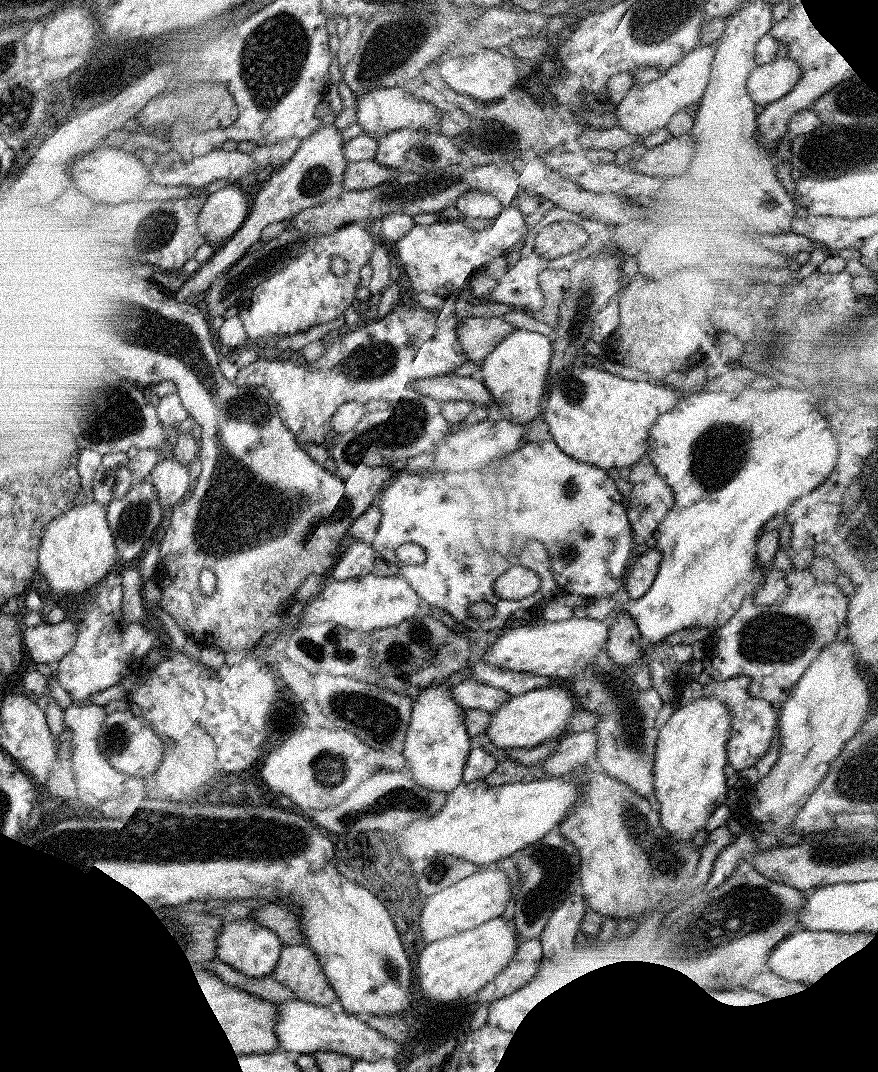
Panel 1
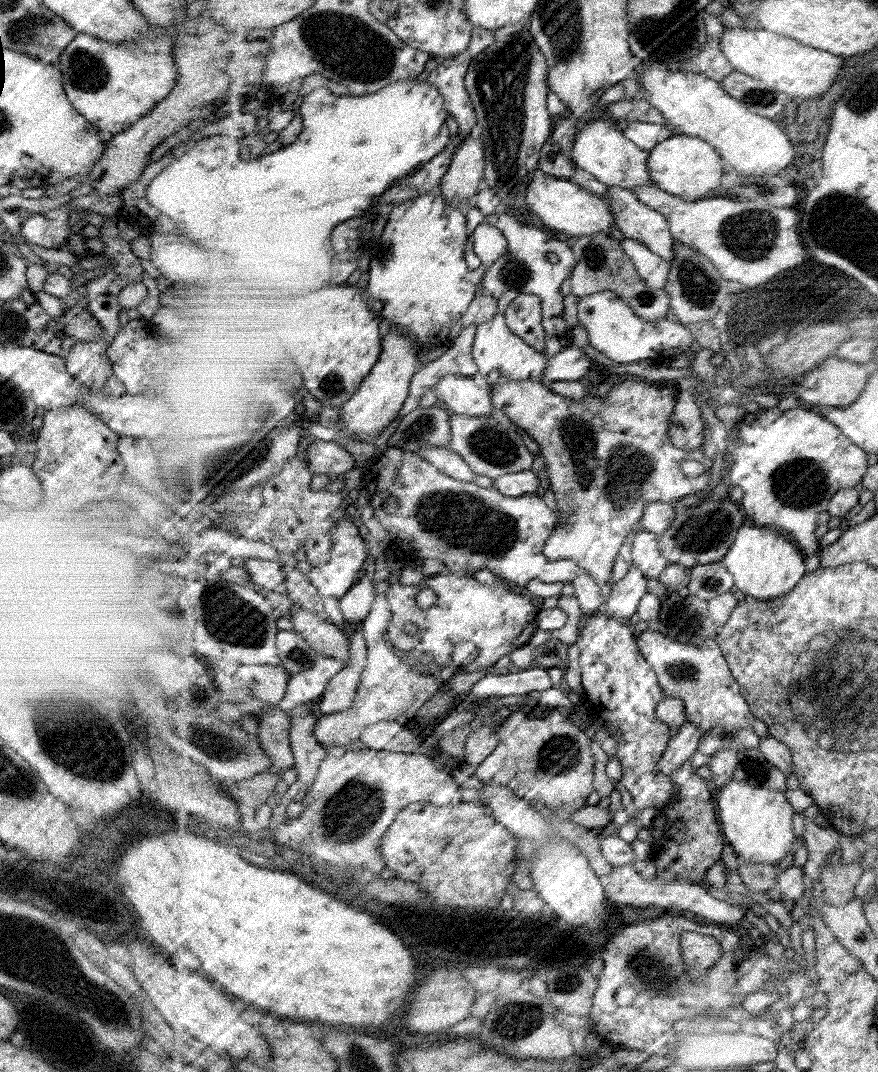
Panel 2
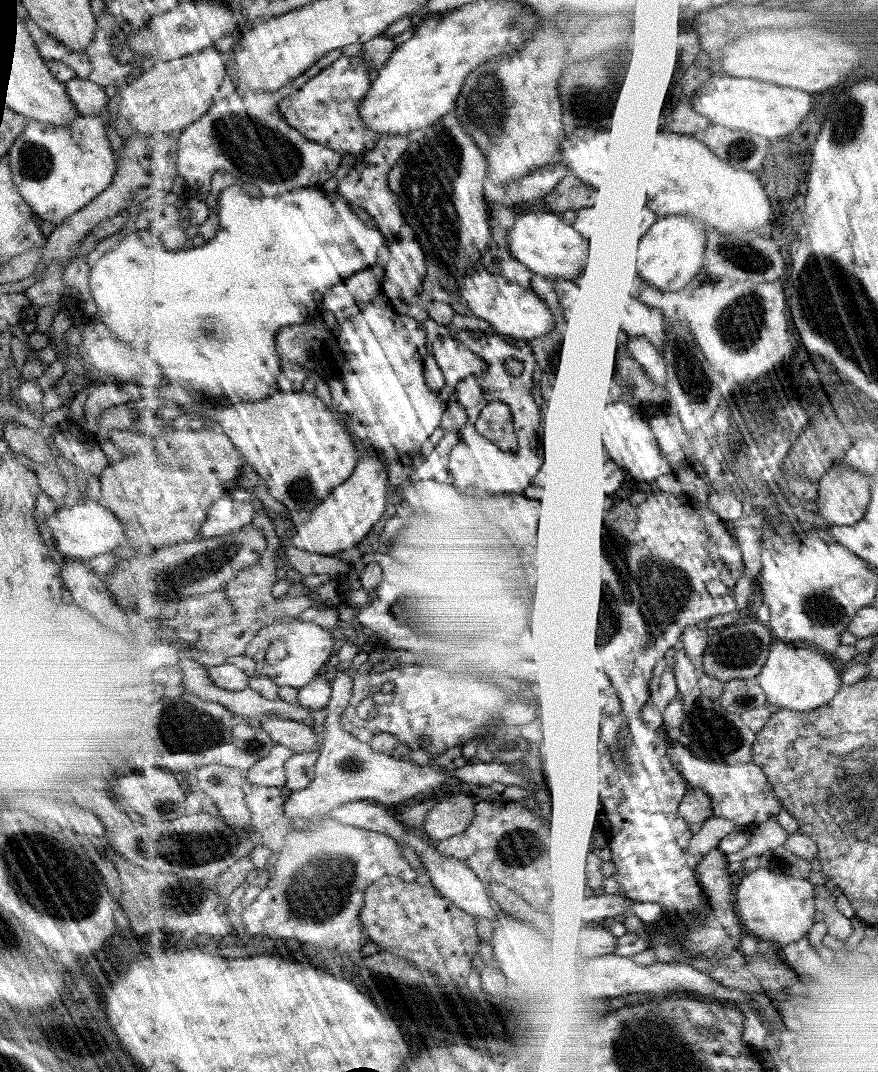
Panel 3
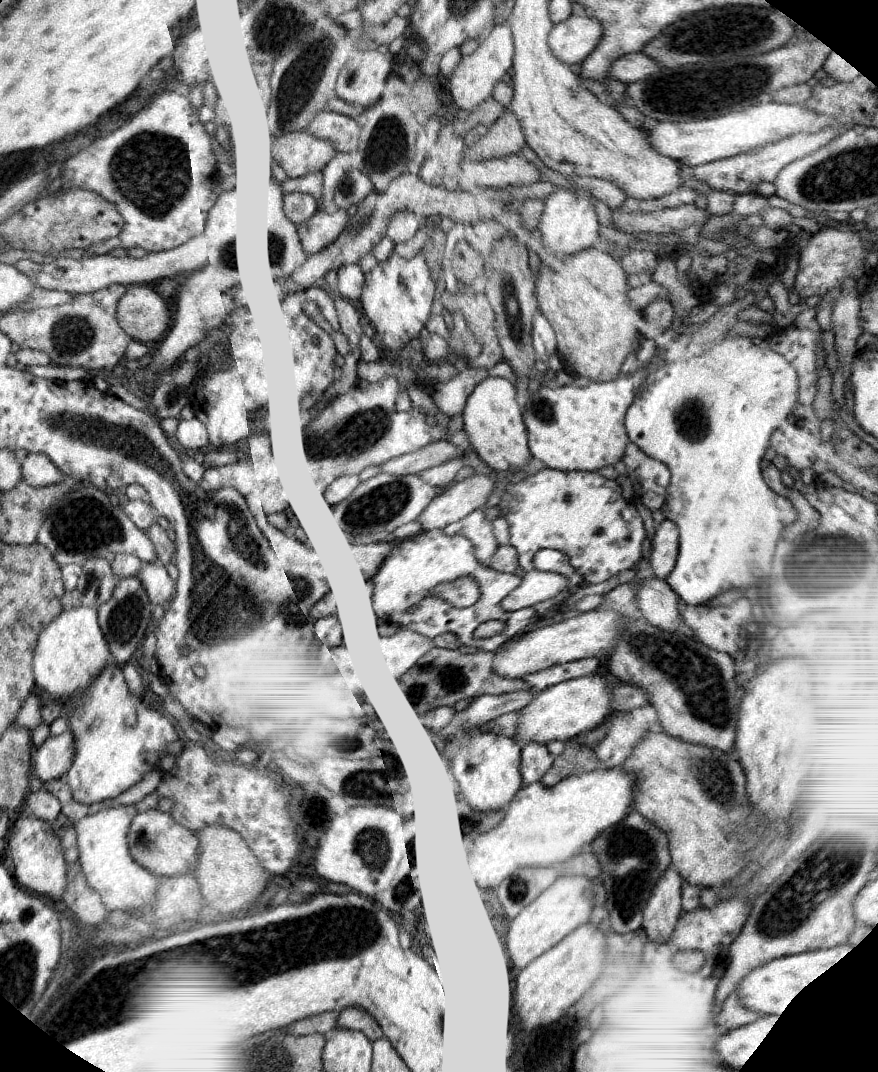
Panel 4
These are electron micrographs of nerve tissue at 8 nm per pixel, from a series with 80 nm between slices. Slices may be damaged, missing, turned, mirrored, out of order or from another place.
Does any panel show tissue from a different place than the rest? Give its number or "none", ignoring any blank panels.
none

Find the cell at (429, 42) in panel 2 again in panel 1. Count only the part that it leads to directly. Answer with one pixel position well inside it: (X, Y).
(750, 720)

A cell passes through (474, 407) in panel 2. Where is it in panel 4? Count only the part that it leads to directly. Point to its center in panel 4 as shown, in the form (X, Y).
(448, 507)

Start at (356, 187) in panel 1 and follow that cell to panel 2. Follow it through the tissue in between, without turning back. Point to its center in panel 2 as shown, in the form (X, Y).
(324, 637)

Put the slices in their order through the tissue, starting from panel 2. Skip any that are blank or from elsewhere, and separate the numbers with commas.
2, 3, 4, 1

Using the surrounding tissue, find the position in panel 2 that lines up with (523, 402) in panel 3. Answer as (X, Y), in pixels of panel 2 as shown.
(555, 292)

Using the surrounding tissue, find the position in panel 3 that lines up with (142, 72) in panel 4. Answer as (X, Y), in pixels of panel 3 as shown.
(245, 964)

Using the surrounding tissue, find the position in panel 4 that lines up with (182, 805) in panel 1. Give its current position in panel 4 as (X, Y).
(244, 923)

